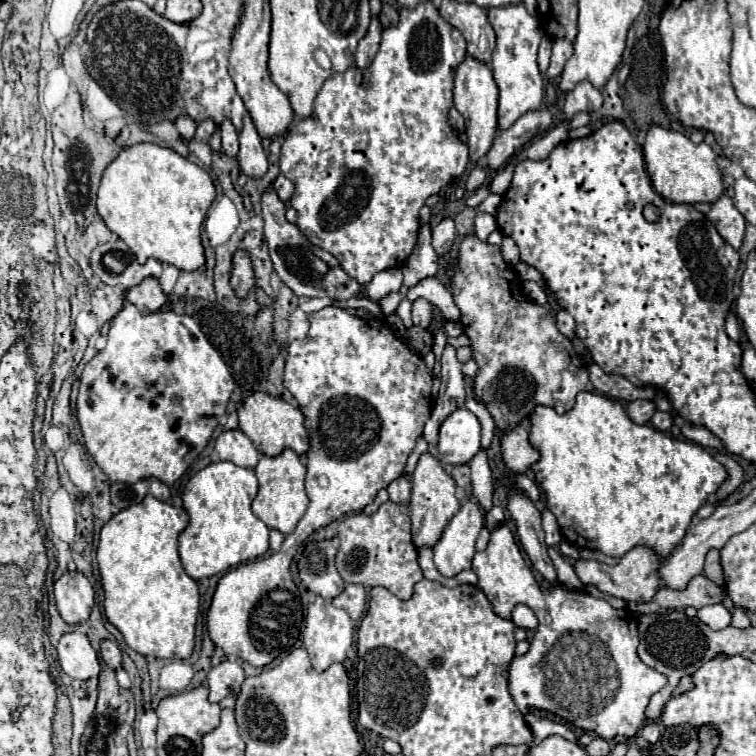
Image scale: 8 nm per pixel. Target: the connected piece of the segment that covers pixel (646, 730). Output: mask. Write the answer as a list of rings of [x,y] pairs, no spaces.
[[[645,723],[645,727],[639,733],[649,743],[657,743],[657,739],[661,737],[661,729],[657,727],[657,723]]]

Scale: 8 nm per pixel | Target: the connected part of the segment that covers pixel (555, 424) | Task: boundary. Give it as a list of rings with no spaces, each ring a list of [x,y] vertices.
[[[579,393],[575,407],[571,411],[563,413],[563,415],[557,415],[555,409],[551,409],[551,407],[537,407],[531,413],[531,435],[529,435],[529,439],[541,451],[539,463],[535,463],[531,467],[533,473],[535,473],[535,481],[541,485],[541,489],[545,493],[545,501],[547,501],[549,511],[557,517],[563,537],[575,547],[597,549],[597,551],[601,551],[601,553],[605,553],[609,557],[615,557],[615,559],[621,559],[633,547],[649,547],[661,557],[661,561],[665,561],[681,545],[681,539],[687,535],[687,529],[691,525],[693,515],[699,511],[701,505],[705,505],[707,497],[716,492],[728,476],[725,468],[711,454],[707,453],[701,445],[689,443],[689,441],[683,441],[683,439],[675,439],[675,437],[667,437],[665,433],[657,431],[651,425],[633,423],[627,417],[627,413],[625,413],[621,403],[617,403],[615,399],[609,399],[605,395],[599,395],[599,393]]]

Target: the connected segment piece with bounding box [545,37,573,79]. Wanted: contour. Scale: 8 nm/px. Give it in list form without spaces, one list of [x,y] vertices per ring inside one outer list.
[[[553,37],[553,55],[551,55],[551,65],[547,69],[547,75],[549,79],[561,75],[567,59],[573,55],[573,43],[565,37]]]

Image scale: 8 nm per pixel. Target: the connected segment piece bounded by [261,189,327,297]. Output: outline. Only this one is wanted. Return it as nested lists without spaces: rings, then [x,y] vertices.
[[[267,189],[261,197],[263,207],[263,219],[265,219],[265,239],[269,243],[269,255],[275,267],[275,273],[301,297],[317,297],[321,291],[321,275],[327,271],[327,263],[317,259],[313,253],[309,253],[309,241],[303,237],[303,233],[297,229],[297,225],[287,223],[285,219],[285,205],[279,199],[279,195],[273,189]]]

